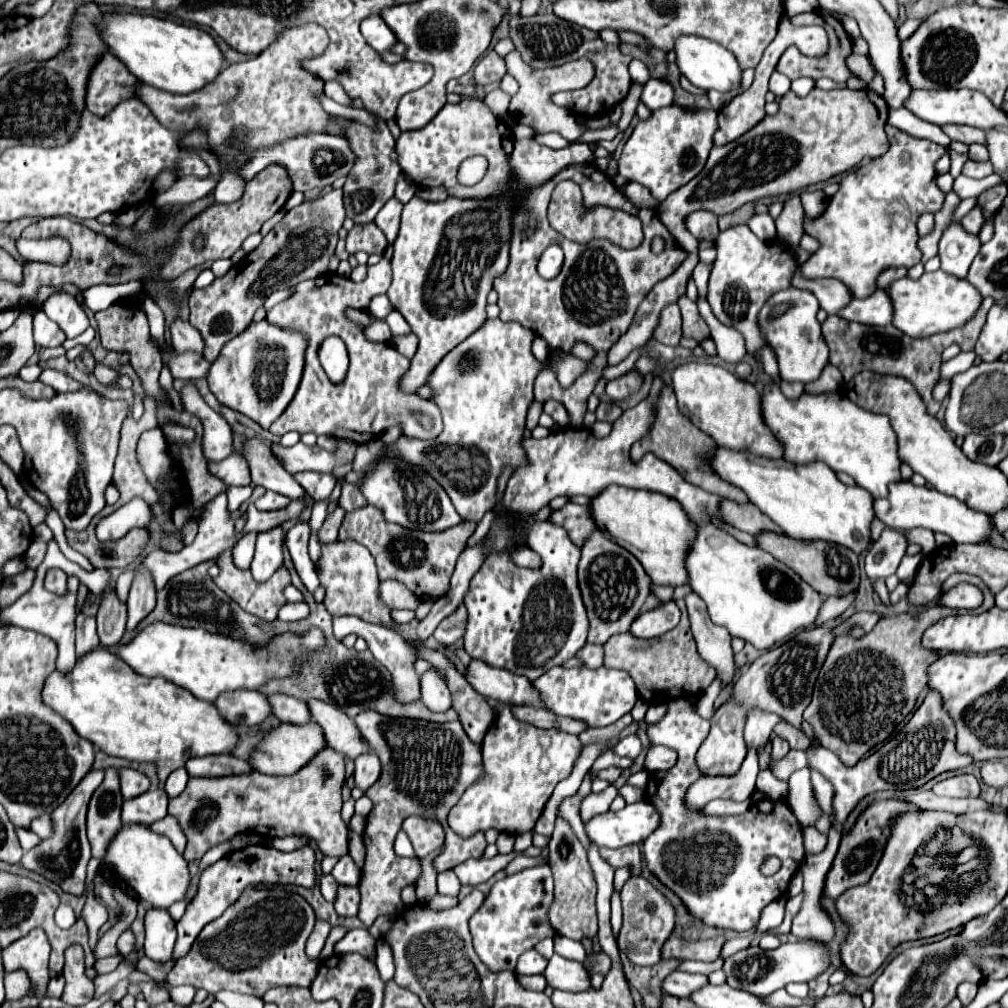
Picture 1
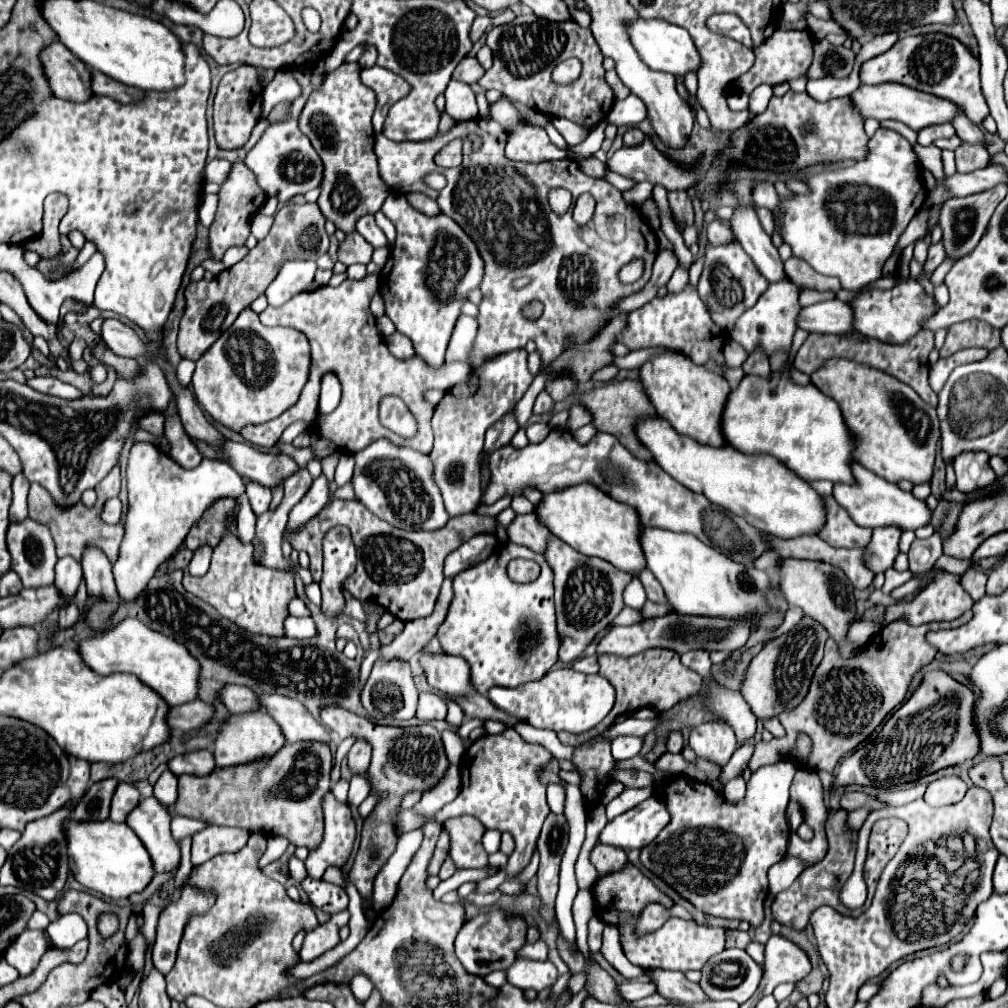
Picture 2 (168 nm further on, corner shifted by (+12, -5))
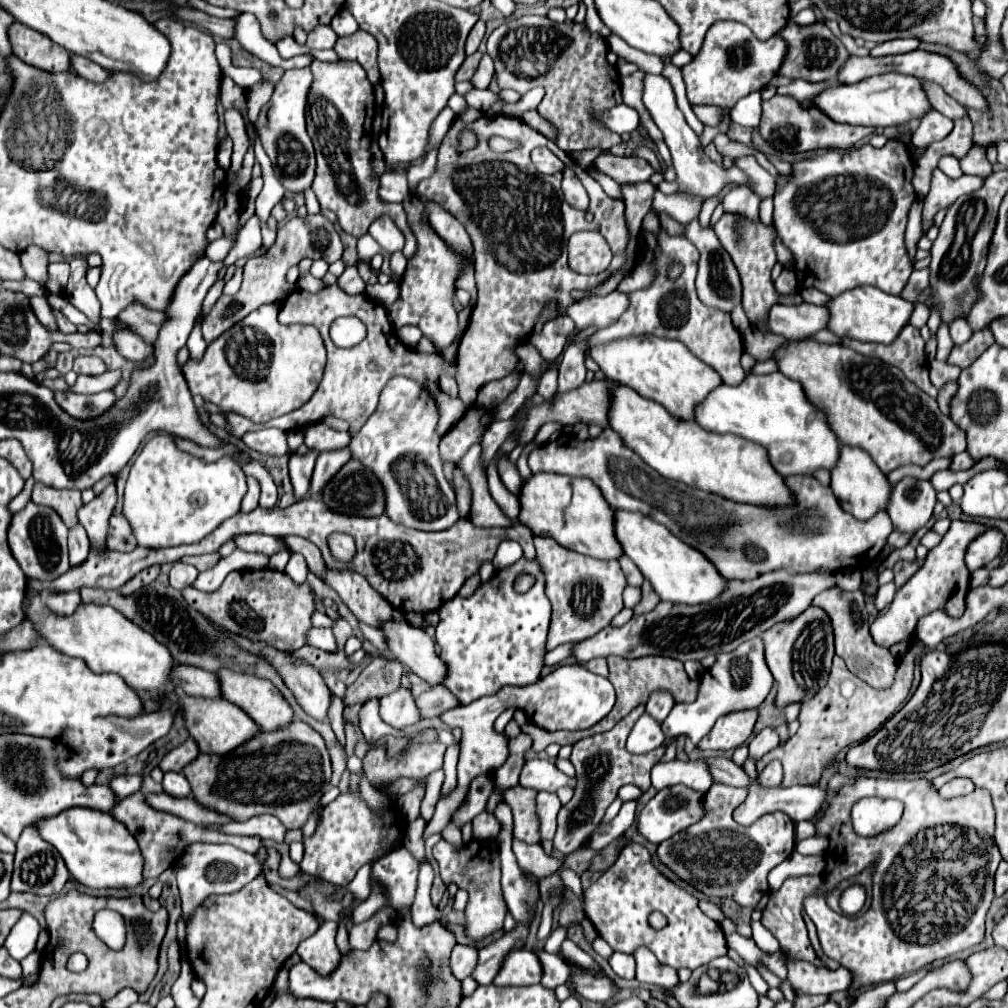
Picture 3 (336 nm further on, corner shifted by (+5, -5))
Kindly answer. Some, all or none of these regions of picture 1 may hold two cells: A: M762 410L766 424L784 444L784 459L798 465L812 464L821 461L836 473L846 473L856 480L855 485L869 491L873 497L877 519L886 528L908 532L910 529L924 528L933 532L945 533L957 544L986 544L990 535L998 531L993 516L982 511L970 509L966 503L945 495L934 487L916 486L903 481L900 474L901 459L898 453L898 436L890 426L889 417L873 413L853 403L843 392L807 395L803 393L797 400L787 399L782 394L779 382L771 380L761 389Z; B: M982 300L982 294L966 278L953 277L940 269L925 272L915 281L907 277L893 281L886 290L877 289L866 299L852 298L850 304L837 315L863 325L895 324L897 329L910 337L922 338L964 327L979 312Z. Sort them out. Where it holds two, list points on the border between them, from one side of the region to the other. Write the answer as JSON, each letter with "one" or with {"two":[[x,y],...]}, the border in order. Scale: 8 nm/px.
{"A":{"two":[[902,480],[893,482],[888,487],[888,493],[885,497],[873,498]]},"B":{"two":[[885,290],[893,307],[893,323]]}}

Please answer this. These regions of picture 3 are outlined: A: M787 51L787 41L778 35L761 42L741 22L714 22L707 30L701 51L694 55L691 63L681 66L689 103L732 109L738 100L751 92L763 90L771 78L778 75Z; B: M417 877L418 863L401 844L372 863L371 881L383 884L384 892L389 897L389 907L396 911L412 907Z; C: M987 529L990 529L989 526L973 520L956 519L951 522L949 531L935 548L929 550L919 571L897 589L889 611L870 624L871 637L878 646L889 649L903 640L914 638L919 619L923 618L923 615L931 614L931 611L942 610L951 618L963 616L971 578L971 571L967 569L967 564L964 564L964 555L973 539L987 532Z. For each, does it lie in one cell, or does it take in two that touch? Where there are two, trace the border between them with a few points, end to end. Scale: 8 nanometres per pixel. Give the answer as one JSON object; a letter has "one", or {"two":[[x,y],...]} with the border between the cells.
{"A":"one","B":"one","C":"one"}

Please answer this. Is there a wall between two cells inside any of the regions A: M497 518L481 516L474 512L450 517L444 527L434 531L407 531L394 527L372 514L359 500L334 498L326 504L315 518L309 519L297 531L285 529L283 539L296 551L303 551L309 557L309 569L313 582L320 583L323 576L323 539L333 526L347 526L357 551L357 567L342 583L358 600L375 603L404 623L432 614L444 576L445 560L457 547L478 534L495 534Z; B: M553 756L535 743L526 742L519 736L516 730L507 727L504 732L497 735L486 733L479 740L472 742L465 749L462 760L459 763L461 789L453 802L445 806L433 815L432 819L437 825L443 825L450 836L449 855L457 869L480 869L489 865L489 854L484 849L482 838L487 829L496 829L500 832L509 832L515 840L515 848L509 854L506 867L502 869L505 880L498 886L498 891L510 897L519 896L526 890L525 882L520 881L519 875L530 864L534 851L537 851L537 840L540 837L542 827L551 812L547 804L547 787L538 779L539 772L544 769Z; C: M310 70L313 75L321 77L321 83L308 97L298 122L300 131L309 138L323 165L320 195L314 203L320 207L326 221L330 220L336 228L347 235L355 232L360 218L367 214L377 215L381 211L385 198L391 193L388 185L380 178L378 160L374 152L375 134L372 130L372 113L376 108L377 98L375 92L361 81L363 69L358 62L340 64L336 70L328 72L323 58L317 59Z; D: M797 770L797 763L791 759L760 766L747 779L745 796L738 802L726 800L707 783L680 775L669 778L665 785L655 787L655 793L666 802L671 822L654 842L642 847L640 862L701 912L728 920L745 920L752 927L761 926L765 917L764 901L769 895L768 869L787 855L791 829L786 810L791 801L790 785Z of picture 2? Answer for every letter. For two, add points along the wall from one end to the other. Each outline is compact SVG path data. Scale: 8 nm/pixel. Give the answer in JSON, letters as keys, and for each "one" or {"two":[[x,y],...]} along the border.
{"A":"one","B":{"two":[[442,824],[449,817],[468,814],[478,819],[487,828]]},"C":"one","D":"one"}

